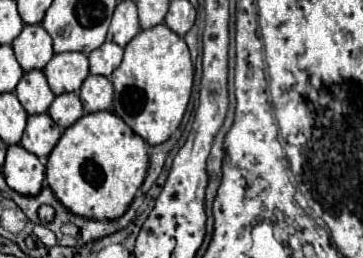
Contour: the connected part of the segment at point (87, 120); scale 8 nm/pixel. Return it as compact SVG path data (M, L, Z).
M95 112L81 116L63 132L55 150L49 154L45 180L69 212L89 220L117 220L127 212L135 192L141 188L147 166L147 142L135 136L119 116Z

